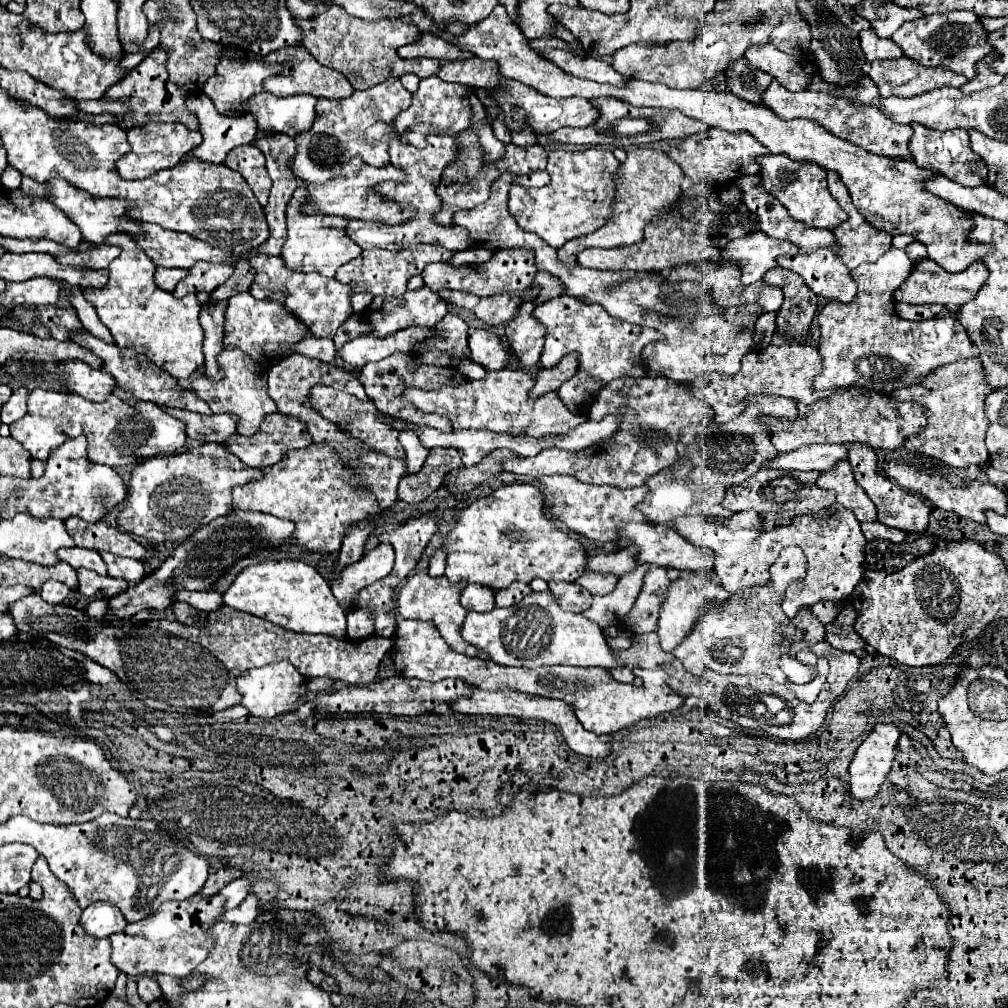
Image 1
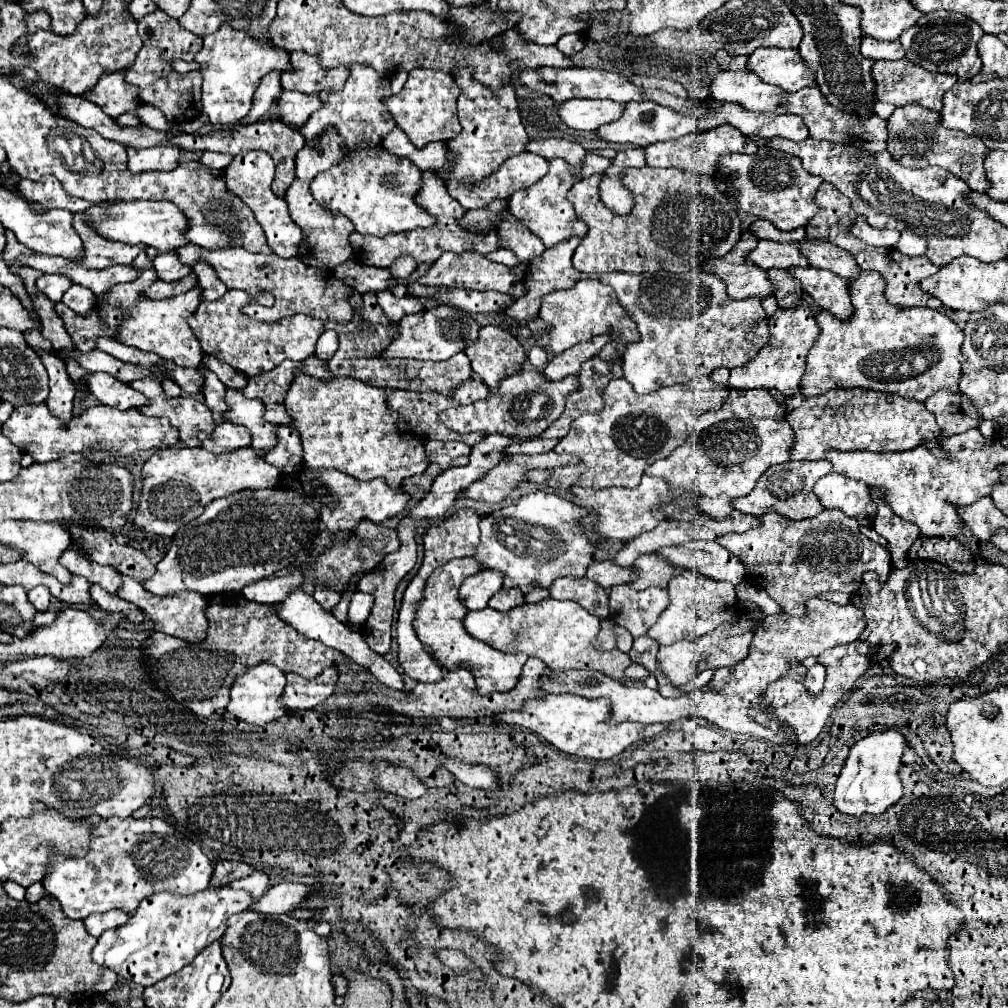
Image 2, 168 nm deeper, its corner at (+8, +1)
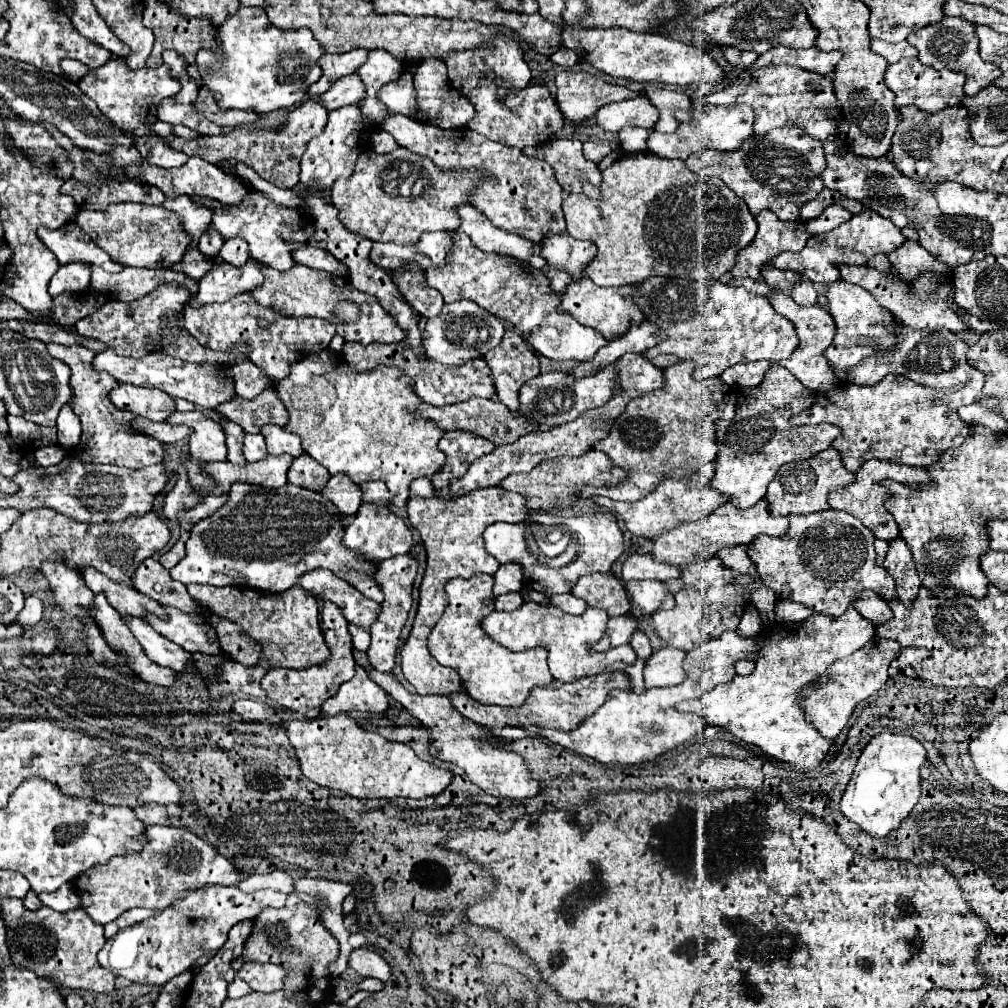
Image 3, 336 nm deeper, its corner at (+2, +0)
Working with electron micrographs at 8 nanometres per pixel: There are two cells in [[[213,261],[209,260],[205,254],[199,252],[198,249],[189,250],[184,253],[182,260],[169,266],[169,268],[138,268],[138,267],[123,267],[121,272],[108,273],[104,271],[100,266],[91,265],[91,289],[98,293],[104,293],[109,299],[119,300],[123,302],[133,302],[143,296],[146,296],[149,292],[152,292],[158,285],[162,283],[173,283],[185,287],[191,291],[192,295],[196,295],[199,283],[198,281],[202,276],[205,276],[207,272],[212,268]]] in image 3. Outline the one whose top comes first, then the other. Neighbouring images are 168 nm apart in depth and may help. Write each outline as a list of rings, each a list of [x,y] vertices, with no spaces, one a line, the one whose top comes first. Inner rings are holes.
[[[198,249],[189,250],[184,253],[182,260],[169,266],[169,270],[179,272],[191,278],[191,280],[199,281],[202,276],[212,268],[213,261],[209,260],[205,254],[199,252]]]
[[[91,265],[91,289],[104,293],[109,299],[123,302],[133,302],[149,292],[152,292],[162,283],[173,283],[185,287],[196,295],[199,283],[186,275],[173,272],[169,268],[138,268],[123,267],[121,272],[108,273],[100,266]]]

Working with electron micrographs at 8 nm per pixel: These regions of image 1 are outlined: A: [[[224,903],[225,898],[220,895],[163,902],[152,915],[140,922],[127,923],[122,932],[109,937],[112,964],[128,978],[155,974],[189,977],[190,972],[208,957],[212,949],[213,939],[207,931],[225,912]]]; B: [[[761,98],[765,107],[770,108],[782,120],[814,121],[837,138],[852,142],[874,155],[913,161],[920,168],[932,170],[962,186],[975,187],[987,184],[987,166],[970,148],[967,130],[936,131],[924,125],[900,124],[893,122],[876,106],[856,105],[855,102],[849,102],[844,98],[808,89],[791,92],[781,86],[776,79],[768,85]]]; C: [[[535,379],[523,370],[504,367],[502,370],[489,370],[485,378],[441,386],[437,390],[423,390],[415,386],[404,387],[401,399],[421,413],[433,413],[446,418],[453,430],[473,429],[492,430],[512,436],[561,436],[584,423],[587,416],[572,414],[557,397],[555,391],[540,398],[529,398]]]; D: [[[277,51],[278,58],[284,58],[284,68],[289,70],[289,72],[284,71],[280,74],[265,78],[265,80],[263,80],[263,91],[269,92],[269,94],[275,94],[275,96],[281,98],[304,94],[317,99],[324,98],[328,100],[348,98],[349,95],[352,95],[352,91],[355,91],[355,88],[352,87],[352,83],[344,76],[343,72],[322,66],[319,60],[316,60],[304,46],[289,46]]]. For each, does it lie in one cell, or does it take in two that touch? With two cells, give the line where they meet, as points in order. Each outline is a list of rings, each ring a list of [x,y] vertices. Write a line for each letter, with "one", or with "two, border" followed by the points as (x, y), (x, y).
A: one
B: two, border (912, 125), (913, 133), (908, 140), (907, 149), (911, 153), (913, 160)
C: one
D: one

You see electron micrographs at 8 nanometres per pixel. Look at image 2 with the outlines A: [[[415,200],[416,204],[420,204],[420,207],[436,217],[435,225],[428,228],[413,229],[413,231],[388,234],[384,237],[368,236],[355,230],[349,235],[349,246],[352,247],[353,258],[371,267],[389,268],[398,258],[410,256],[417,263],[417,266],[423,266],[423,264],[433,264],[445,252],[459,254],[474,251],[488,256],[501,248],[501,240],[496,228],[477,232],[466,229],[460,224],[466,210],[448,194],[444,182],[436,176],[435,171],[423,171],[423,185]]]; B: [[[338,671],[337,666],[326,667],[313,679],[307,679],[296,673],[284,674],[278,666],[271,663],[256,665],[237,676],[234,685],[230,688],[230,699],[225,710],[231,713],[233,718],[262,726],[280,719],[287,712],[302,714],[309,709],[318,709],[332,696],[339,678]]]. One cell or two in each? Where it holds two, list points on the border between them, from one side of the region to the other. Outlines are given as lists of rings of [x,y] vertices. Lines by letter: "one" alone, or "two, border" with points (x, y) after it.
A: one
B: two, border (285, 674), (285, 684), (278, 699), (287, 711)

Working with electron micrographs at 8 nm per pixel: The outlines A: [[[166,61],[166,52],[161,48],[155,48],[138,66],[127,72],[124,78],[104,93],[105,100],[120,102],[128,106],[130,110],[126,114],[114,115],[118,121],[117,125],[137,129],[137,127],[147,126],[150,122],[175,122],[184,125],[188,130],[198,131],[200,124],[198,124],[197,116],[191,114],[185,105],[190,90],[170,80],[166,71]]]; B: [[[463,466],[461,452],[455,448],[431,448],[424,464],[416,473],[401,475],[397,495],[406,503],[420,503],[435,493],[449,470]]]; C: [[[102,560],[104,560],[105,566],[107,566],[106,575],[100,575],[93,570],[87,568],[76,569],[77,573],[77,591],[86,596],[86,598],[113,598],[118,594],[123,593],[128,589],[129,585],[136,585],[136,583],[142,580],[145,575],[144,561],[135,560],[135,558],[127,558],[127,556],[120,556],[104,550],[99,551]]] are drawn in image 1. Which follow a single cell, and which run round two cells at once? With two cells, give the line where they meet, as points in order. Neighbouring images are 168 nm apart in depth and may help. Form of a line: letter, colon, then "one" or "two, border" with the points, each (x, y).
A: one
B: one
C: two, border (107, 573), (115, 577), (122, 577), (129, 584)

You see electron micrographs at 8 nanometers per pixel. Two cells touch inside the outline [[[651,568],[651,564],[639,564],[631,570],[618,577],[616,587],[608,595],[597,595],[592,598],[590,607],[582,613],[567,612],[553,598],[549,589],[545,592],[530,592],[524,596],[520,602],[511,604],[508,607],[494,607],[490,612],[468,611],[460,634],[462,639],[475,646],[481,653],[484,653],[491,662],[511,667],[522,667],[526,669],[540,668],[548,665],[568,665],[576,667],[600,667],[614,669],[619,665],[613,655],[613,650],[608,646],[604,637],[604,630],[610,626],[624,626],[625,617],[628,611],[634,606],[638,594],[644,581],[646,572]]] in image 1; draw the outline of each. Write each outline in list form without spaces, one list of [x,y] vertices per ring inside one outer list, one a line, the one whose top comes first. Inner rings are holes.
[[[639,564],[631,570],[618,577],[616,587],[608,595],[597,595],[592,598],[590,607],[581,613],[584,618],[592,620],[604,631],[610,626],[624,626],[628,611],[634,606],[644,581],[646,572],[651,564]]]
[[[549,589],[545,592],[532,591],[520,602],[508,607],[494,607],[490,612],[468,611],[460,634],[491,662],[504,666],[535,669],[568,665],[614,669],[619,665],[606,642],[604,631],[581,613],[562,610]]]

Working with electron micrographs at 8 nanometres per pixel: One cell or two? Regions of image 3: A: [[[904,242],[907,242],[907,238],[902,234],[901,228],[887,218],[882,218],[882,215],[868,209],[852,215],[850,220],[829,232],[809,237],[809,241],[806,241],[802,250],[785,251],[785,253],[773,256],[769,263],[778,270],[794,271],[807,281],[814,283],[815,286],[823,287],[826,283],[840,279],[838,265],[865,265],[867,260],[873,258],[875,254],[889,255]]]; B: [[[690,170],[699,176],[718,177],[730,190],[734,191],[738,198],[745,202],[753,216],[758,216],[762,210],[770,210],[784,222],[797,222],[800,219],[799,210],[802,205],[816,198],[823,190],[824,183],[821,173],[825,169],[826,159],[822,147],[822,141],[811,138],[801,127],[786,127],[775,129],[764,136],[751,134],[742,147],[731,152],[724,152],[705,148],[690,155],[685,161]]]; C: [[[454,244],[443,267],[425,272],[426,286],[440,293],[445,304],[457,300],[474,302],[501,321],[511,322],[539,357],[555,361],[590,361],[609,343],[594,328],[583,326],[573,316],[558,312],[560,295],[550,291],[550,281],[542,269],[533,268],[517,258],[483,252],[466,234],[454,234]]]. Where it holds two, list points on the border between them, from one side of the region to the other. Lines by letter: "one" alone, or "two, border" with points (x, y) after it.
A: one
B: one
C: one

